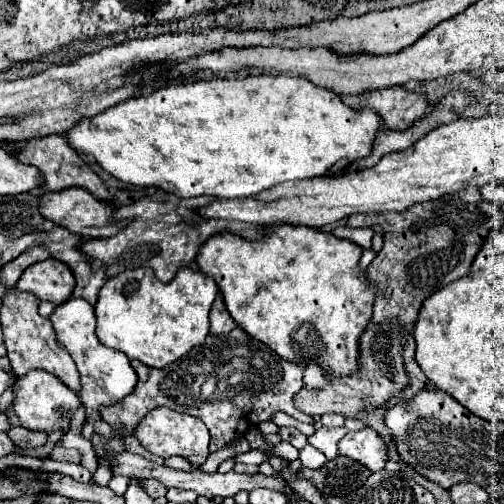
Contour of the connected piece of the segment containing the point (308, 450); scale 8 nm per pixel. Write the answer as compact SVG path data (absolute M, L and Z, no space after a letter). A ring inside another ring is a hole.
M308 444L300 450L300 460L302 460L302 466L306 466L306 468L318 468L326 462L326 456Z

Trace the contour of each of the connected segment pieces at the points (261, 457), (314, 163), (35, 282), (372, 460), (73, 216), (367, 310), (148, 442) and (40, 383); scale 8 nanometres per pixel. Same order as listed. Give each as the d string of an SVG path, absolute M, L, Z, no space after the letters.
M250 450L249 452L236 456L235 461L236 463L253 464L259 466L263 462L268 461L268 456L258 450Z
M260 74L260 76L244 76L244 78L212 78L212 80L200 80L200 82L188 82L188 84L170 84L162 86L150 96L130 98L126 102L120 102L118 106L108 108L104 114L98 114L94 118L80 120L74 128L68 132L68 144L82 154L92 154L98 164L112 174L114 178L134 184L134 186L156 186L162 188L174 196L190 198L190 196L214 196L214 198L246 198L254 196L262 190L268 190L280 182L286 180L304 180L304 178L316 178L326 174L338 174L340 170L346 170L350 164L354 164L360 158L366 158L372 152L372 142L378 136L380 130L384 130L384 124L378 114L370 108L352 110L346 106L338 94L334 94L328 88L314 86L310 80L294 78L288 74Z
M44 260L26 268L16 288L32 292L38 300L48 300L56 306L64 304L74 290L74 276L70 268L58 260Z
M372 428L348 432L338 444L338 454L358 460L370 472L382 470L388 462L388 448L382 442L382 438L378 436L378 432Z
M68 188L62 192L44 192L38 196L38 204L40 204L40 214L46 220L50 220L56 226L62 226L68 232L82 236L82 238L108 238L108 236L114 236L122 228L122 224L110 222L110 216L114 212L112 204L106 204L106 202L94 198L84 188Z
M276 224L270 234L266 234L266 240L242 240L242 236L230 232L206 240L196 256L196 266L216 280L230 316L252 338L264 342L288 362L300 364L314 358L322 368L328 368L338 376L350 376L358 370L358 338L372 318L374 302L374 288L358 266L360 256L362 248L358 248L358 244L338 240L330 232L296 224Z
M154 408L152 412L148 412L146 418L142 418L142 422L138 424L138 428L134 430L134 436L138 438L138 442L152 454L160 456L160 458L170 458L170 456L182 456L186 458L192 466L200 466L206 456L208 456L208 442L210 442L210 434L208 428L202 420L188 416L188 414L180 414L174 412L170 408Z
M32 370L26 376L18 378L14 382L14 412L20 418L22 426L28 430L40 430L40 432L54 432L54 430L64 430L70 426L70 416L78 410L82 402L78 396L62 384L58 378L48 374L46 370Z

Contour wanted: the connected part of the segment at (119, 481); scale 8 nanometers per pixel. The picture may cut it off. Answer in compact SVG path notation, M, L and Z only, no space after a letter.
M115 476L108 483L108 487L117 495L124 495L127 490L130 478L126 476Z

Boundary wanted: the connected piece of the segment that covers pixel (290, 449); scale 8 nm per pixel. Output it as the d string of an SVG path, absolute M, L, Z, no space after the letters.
M280 442L278 446L274 446L274 450L272 450L268 456L284 456L284 458L288 458L288 460L298 460L298 450L296 450L292 444Z

